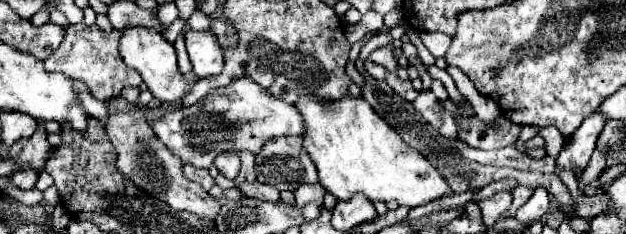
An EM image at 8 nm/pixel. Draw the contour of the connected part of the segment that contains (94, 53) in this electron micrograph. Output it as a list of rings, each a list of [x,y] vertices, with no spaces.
[[[85,23],[79,25],[69,25],[65,29],[65,37],[59,45],[57,51],[53,51],[45,61],[45,69],[55,73],[61,71],[67,77],[73,77],[75,81],[81,81],[89,87],[91,95],[99,101],[109,101],[111,97],[117,97],[121,93],[123,87],[139,87],[143,83],[141,75],[133,69],[129,69],[121,55],[119,55],[119,41],[121,41],[123,31],[121,29],[111,29],[111,31],[103,31],[97,25],[87,27]]]

